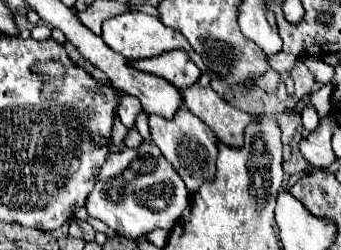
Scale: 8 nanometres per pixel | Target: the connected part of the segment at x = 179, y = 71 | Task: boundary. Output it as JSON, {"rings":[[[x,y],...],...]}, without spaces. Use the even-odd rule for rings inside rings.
{"rings":[[[169,51],[169,55],[159,55],[159,57],[149,57],[141,61],[129,61],[129,65],[137,71],[145,71],[151,75],[157,75],[171,85],[175,85],[179,91],[191,87],[201,71],[199,67],[187,57],[185,51]]]}

